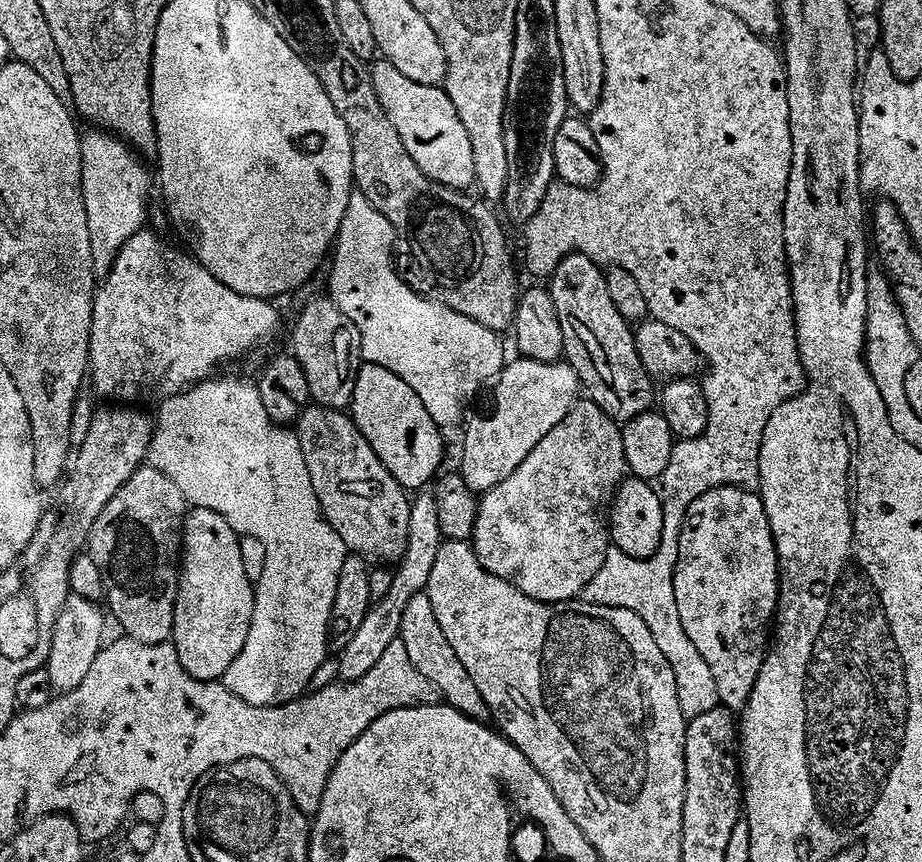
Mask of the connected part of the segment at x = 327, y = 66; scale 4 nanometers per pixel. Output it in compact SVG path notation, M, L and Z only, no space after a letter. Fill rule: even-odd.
M351 43L340 44L340 48L336 48L336 52L332 52L332 56L320 56L320 64L315 64L312 69L322 82L326 94L330 94L330 102L334 102L334 110L338 110L338 114L342 114L342 122L346 122L346 130L350 130L352 153L354 154L354 184L359 195L361 192L364 195L361 197L382 213L395 227L410 224L416 218L406 218L406 216L412 210L412 206L416 206L418 200L422 196L426 196L426 192L430 190L430 182L426 182L426 178L422 174L422 170L418 170L414 158L410 158L402 138L398 138L398 130L394 130L394 126L390 122L386 110L382 110L382 102L378 102L378 94L372 85L371 71L366 64L364 68L363 62L356 57L354 48Z

